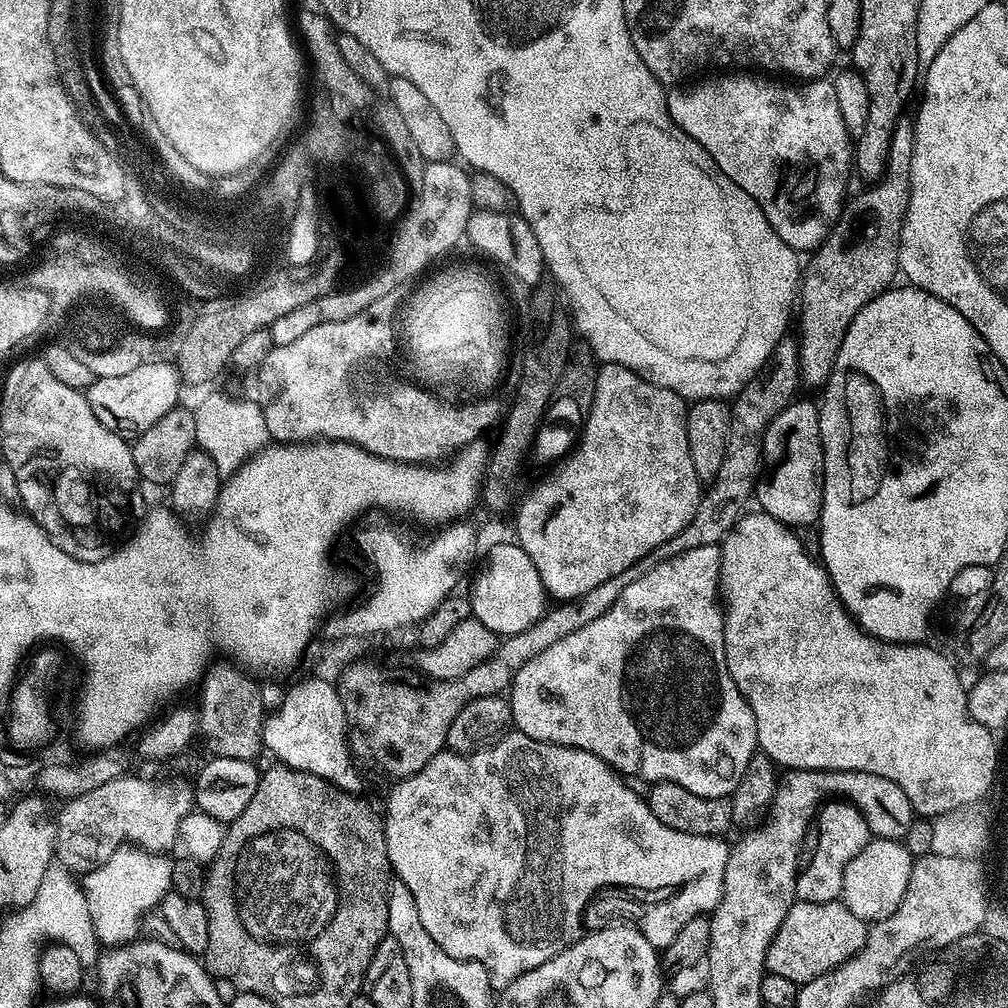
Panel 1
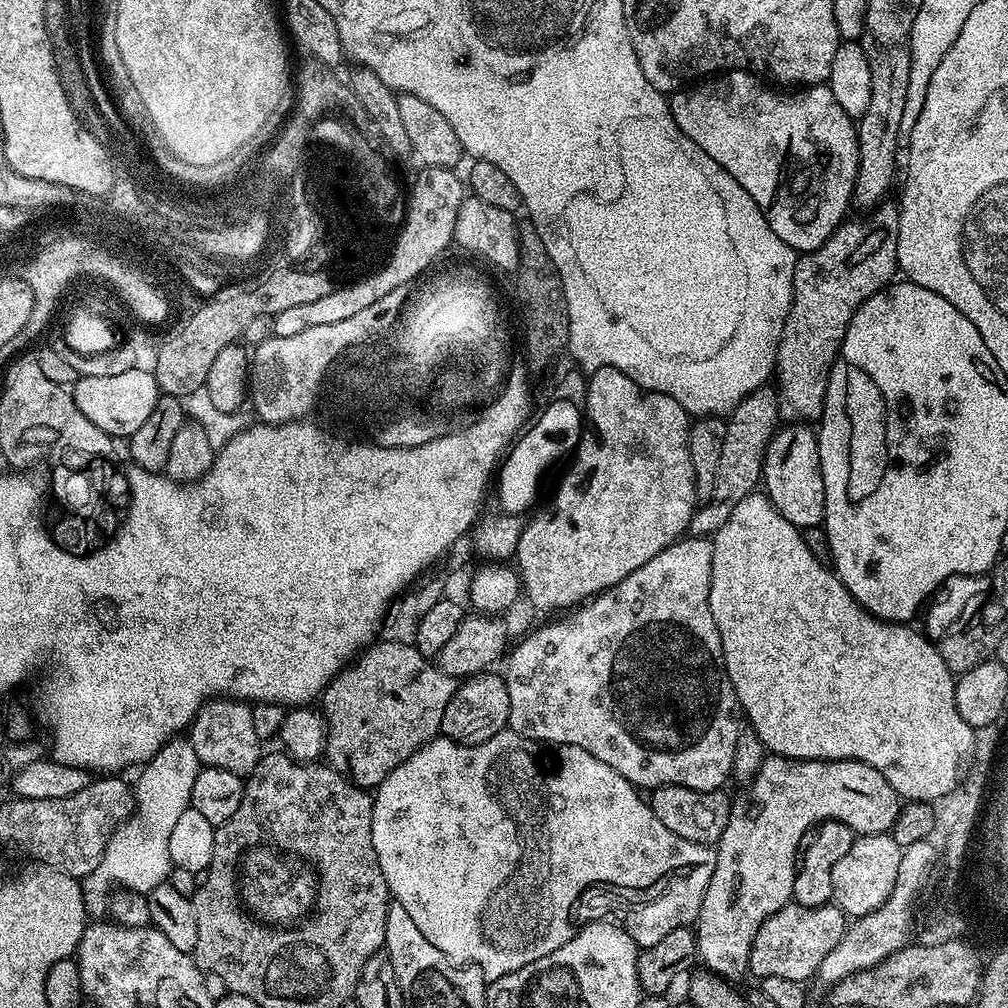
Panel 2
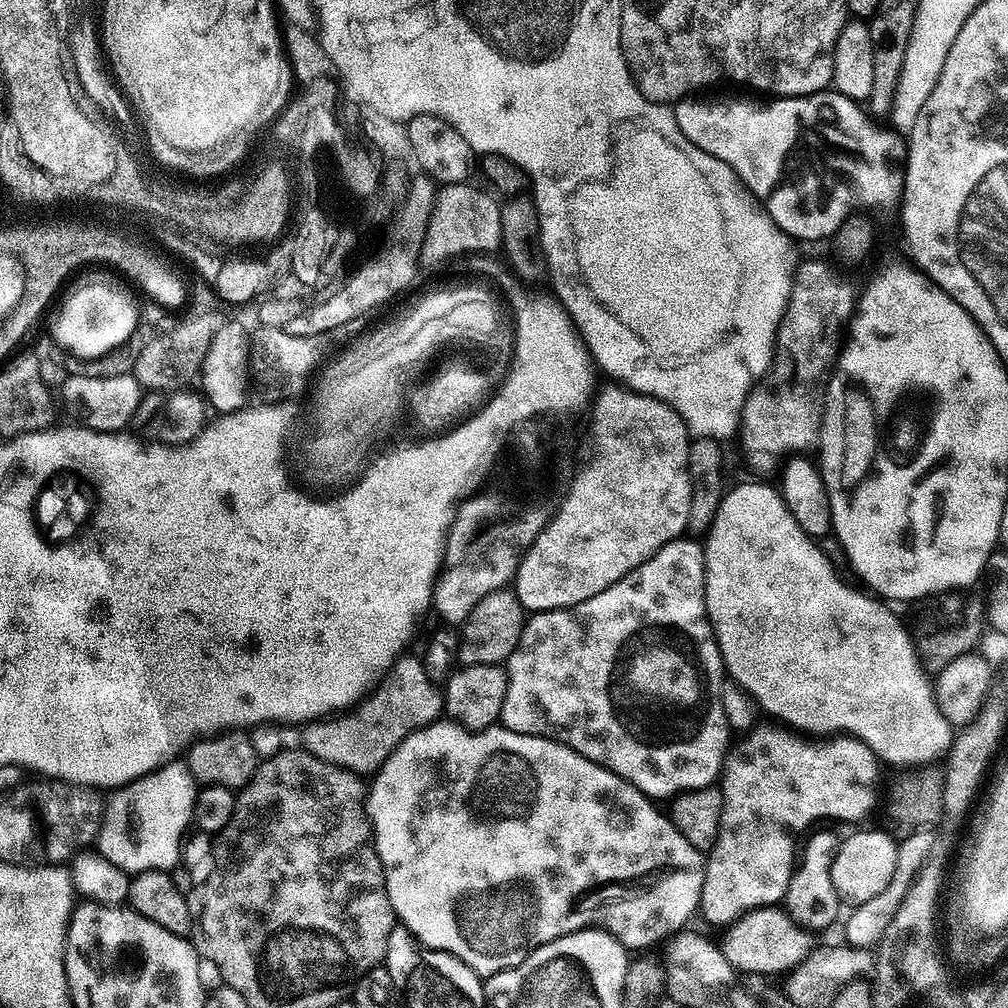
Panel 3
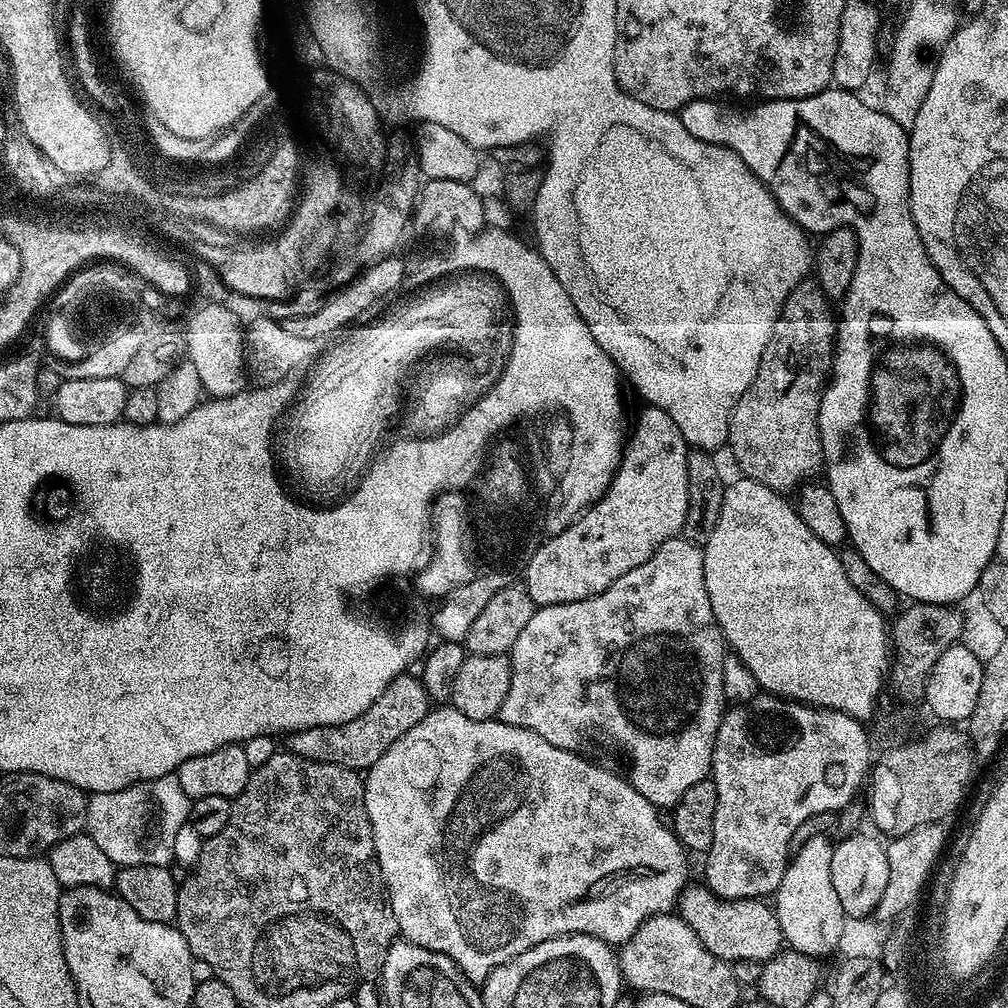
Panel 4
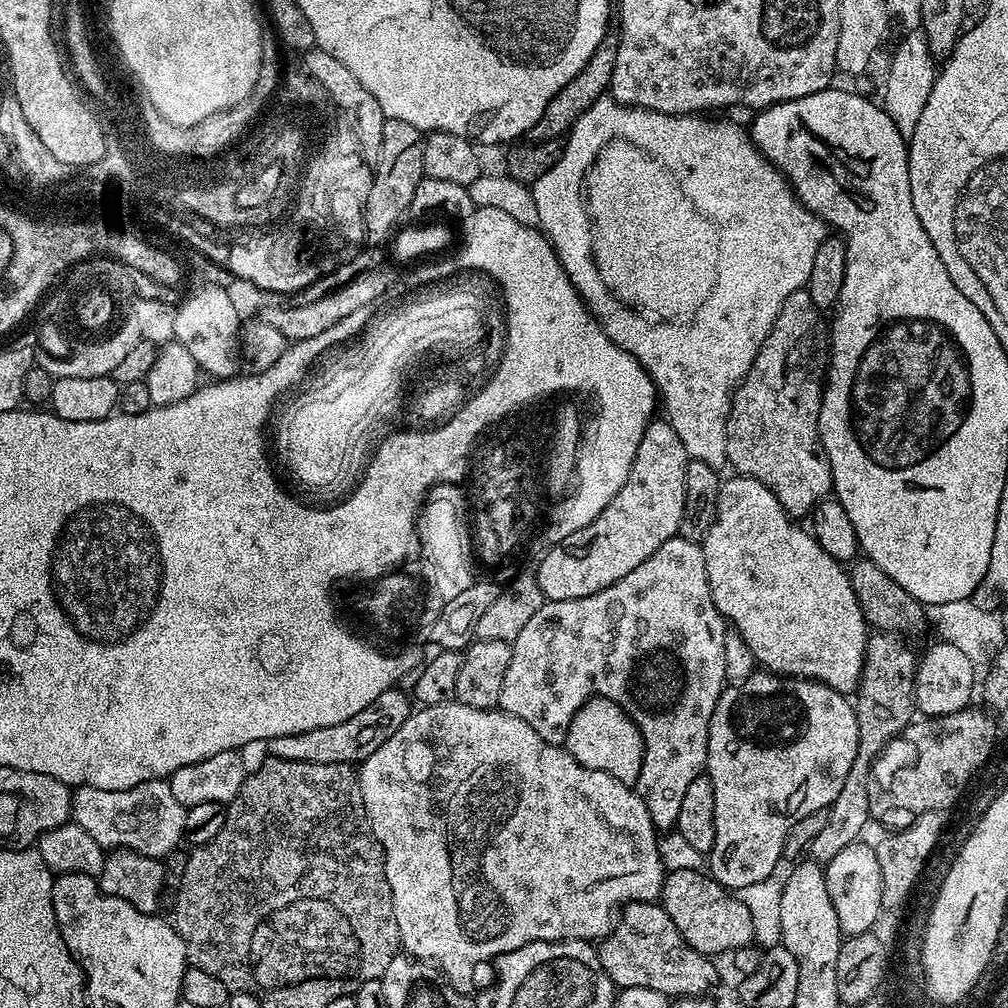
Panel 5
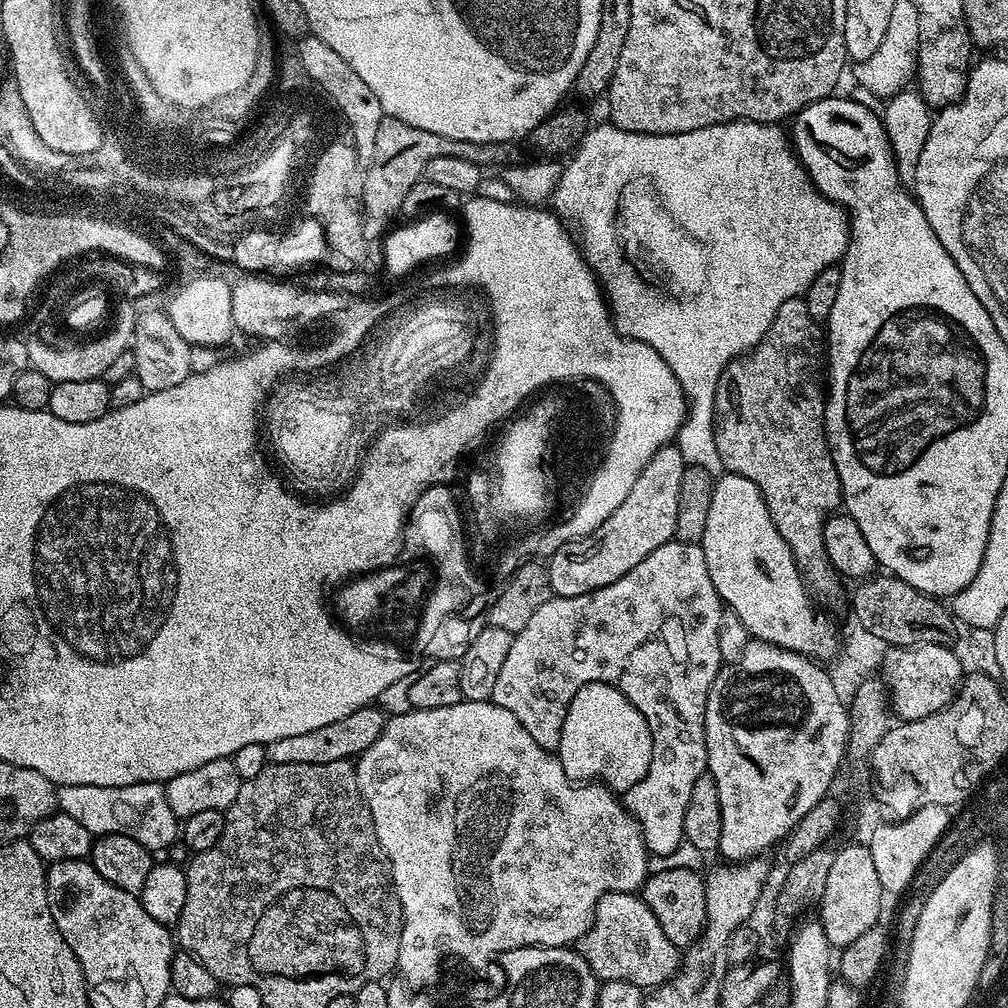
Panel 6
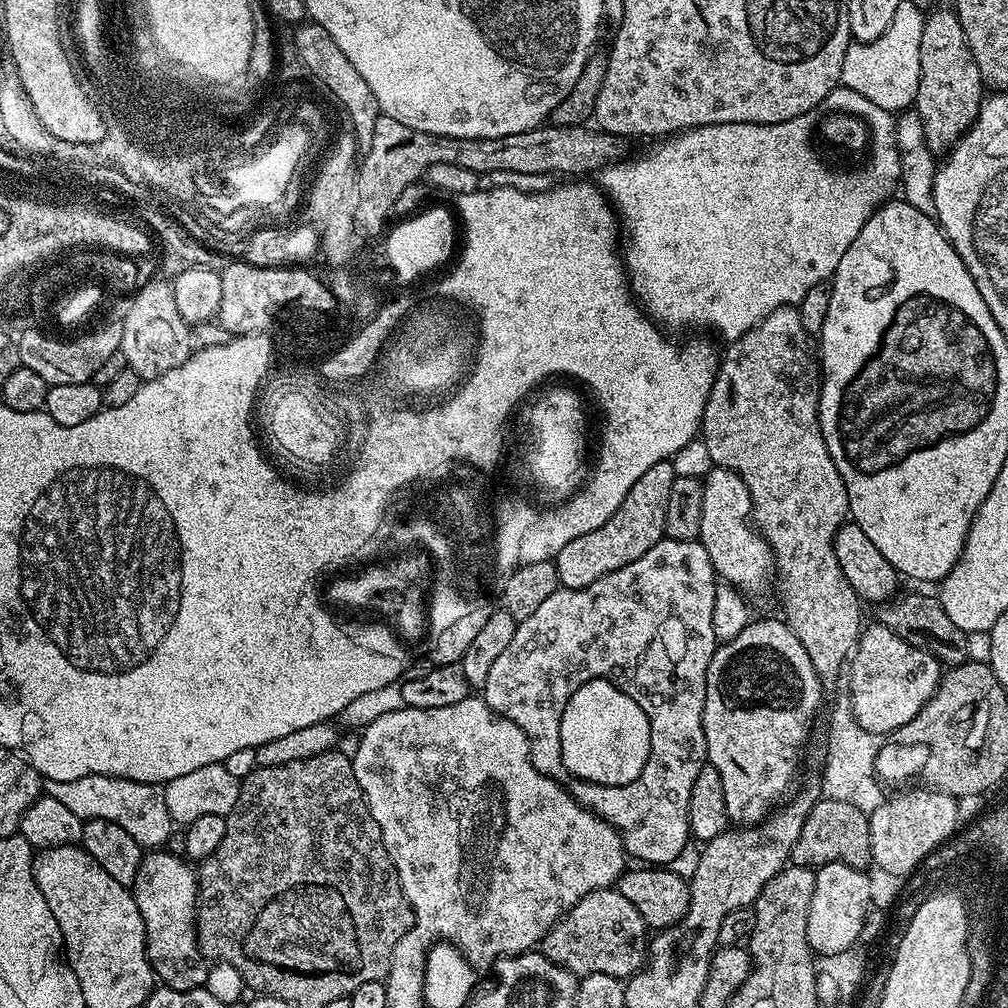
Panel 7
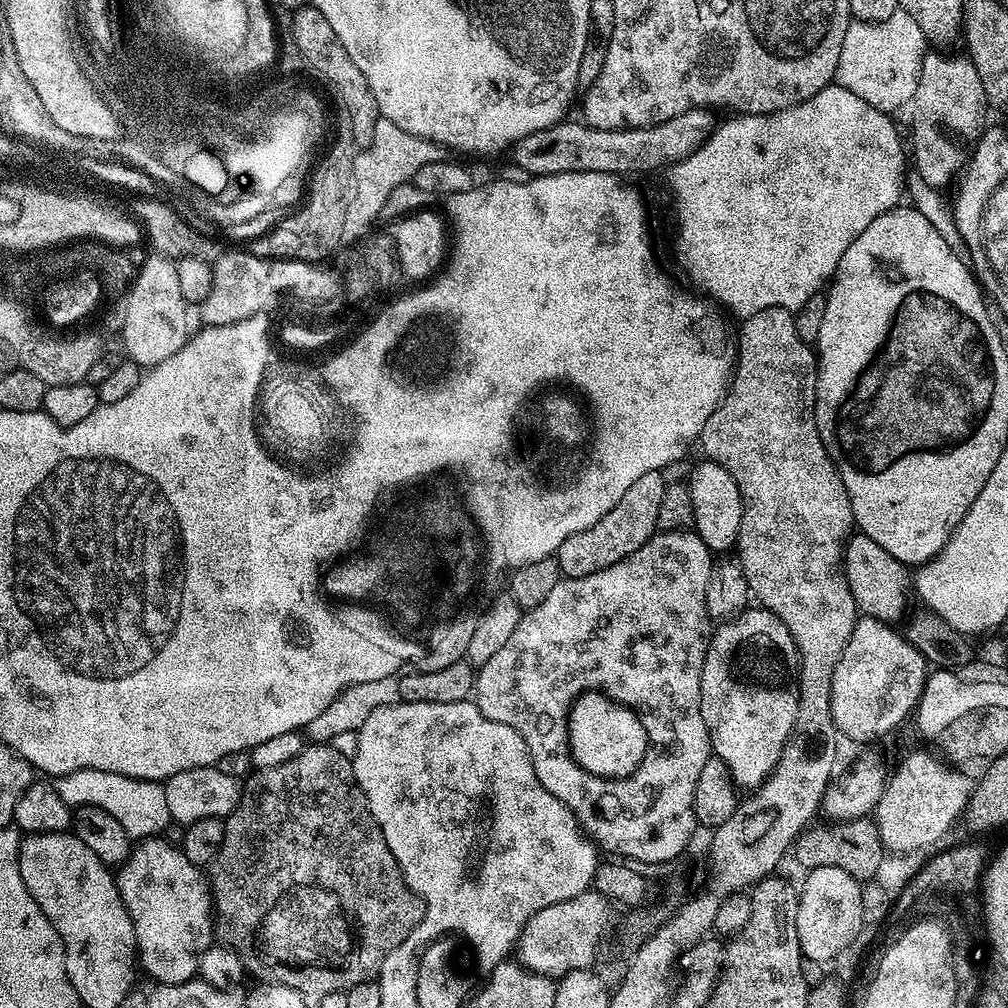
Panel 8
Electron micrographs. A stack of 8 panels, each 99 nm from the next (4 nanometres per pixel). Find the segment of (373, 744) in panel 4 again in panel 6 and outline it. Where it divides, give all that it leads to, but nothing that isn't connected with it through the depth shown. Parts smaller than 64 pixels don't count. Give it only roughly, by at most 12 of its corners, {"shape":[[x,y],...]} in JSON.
{"shape":[[362,706],[318,730],[265,744],[269,764],[360,757],[385,713]]}

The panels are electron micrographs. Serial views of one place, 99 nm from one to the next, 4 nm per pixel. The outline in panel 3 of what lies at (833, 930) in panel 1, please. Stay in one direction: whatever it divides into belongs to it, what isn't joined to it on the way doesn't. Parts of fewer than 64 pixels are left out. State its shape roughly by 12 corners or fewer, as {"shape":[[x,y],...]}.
{"shape":[[783,907],[756,908],[727,929],[737,973],[787,974],[814,947]]}

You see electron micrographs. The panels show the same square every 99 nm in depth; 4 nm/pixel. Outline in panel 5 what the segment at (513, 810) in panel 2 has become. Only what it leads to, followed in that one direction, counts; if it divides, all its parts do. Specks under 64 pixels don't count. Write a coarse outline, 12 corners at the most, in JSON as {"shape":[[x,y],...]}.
{"shape":[[509,712],[362,761],[403,951],[460,986],[664,885],[645,797]]}

